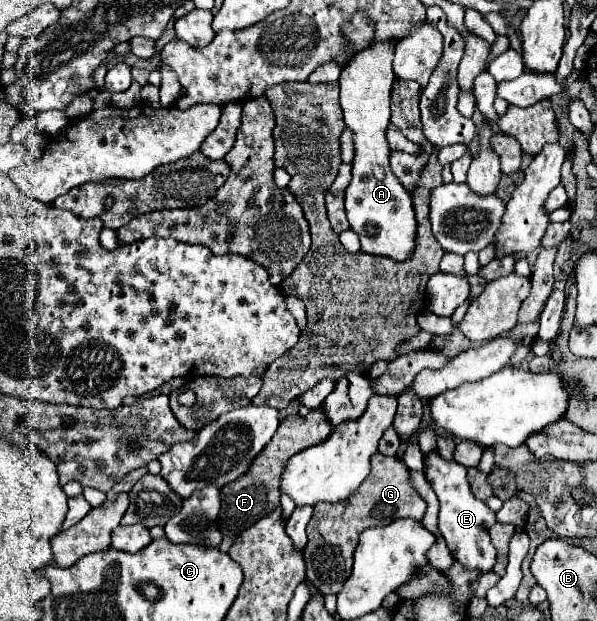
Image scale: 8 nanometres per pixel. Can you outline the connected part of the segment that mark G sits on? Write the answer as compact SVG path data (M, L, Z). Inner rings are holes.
M374 453L372 455L372 471L368 475L368 481L364 481L364 485L360 485L360 489L356 489L356 493L352 493L352 497L348 497L348 501L340 501L334 505L328 503L318 503L314 507L314 517L306 527L308 533L308 545L304 549L304 559L306 559L306 579L322 593L338 593L342 583L350 577L352 571L352 555L354 549L358 545L358 535L368 529L368 527L378 527L378 525L388 525L394 519L414 519L414 521L422 521L426 513L426 501L418 495L418 491L414 489L412 481L410 481L410 471L408 467L402 463L400 457L386 457L382 453Z

